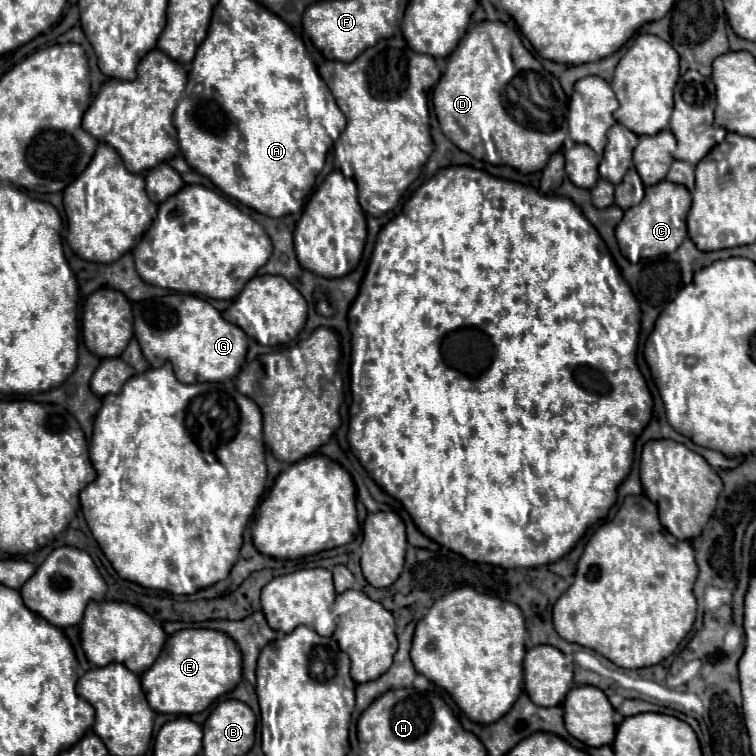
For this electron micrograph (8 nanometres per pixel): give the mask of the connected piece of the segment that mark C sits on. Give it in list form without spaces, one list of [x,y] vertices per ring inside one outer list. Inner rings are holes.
[[[662,180],[656,186],[648,186],[644,202],[628,208],[616,226],[616,238],[622,254],[630,262],[637,263],[642,258],[674,252],[686,238],[686,214],[690,210],[690,204],[690,192],[680,184]]]

